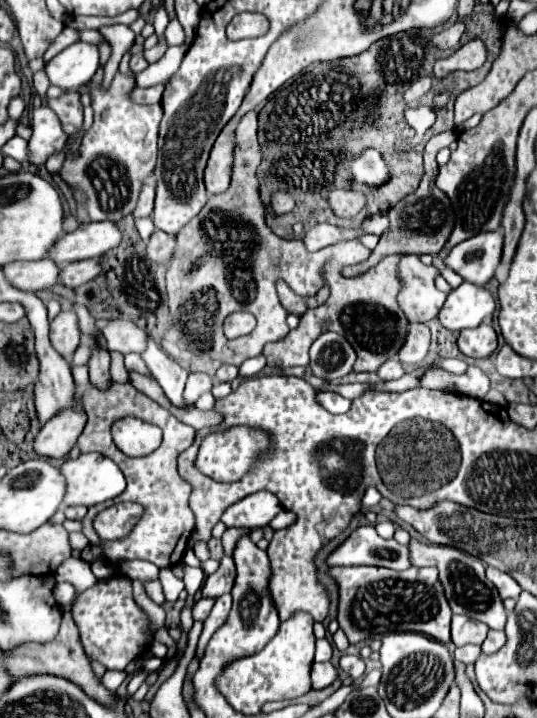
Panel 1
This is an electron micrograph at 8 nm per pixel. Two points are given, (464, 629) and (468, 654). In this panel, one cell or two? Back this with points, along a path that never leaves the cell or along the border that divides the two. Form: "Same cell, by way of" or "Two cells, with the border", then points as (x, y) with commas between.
Two cells, with the border (453, 648), (463, 647), (468, 644), (478, 644), (479, 646), (482, 646)

